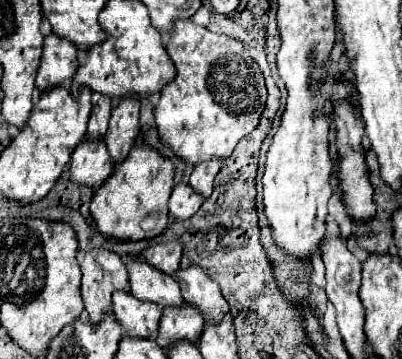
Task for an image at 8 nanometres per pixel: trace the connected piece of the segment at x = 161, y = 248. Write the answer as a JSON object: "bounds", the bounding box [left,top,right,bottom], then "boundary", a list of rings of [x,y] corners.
{"bounds":[143,238,183,274],"boundary":[[[173,238],[169,242],[155,242],[143,252],[143,258],[151,266],[167,274],[177,270],[177,266],[181,264],[181,256],[183,256],[183,242],[179,238]]]}

